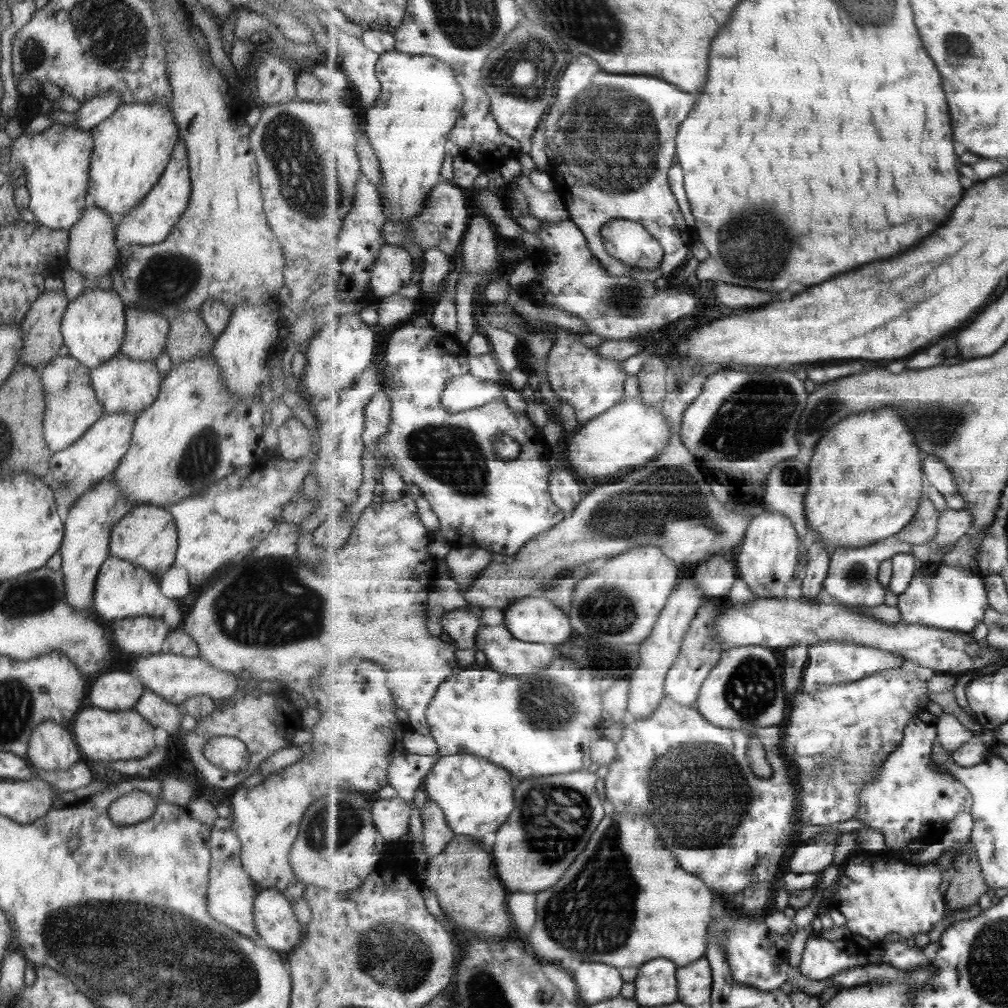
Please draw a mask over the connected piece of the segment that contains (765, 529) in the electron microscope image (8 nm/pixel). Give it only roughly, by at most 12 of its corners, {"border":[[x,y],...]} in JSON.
{"border":[[786,514],[752,518],[735,562],[763,598],[783,598],[799,562]]}

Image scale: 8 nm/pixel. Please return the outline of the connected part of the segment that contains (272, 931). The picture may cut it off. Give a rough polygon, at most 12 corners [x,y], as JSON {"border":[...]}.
{"border":[[277,889],[257,891],[260,943],[287,954],[303,928]]}

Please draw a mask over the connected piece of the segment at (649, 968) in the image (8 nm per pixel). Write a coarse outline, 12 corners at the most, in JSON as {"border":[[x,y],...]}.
{"border":[[647,962],[636,978],[640,1006],[679,1001],[678,968]]}

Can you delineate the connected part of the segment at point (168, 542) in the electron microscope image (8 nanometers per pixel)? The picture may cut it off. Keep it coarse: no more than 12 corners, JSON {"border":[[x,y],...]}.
{"border":[[138,504],[112,527],[109,555],[159,578],[173,565],[167,508]]}

